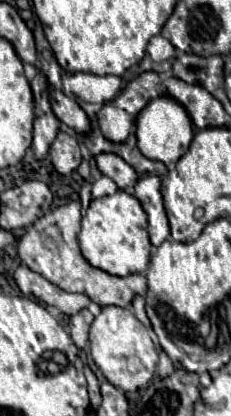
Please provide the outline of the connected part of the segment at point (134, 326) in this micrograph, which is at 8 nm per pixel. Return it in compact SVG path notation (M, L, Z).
M108 305L102 307L100 315L94 317L89 330L90 353L102 375L114 385L124 391L136 391L138 387L148 385L156 371L158 353L150 339L148 329L132 315L131 308Z

